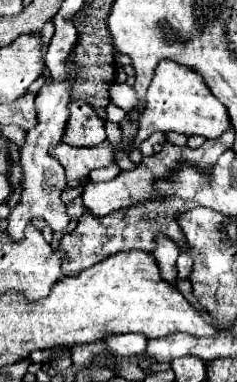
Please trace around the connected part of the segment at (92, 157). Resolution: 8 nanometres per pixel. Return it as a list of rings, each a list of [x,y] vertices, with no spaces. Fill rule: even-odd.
[[[109,141],[97,147],[71,147],[63,143],[63,145],[57,145],[53,153],[65,169],[67,183],[87,181],[93,169],[109,167],[113,163],[113,145]]]

